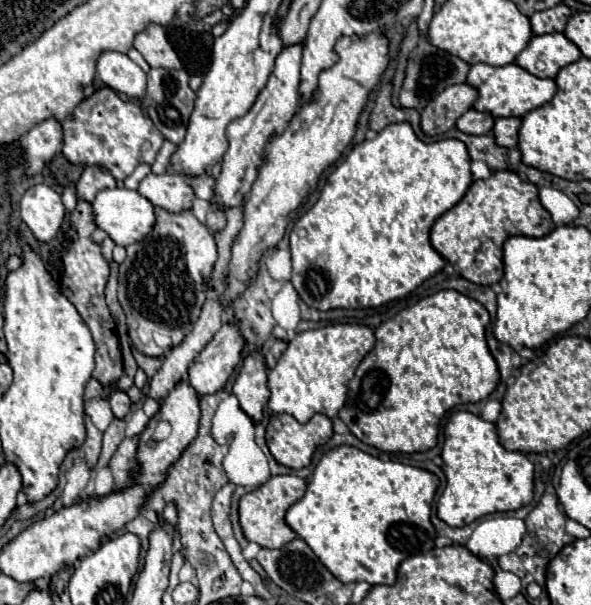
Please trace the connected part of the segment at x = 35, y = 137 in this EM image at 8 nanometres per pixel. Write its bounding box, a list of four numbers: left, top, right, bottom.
[21,118,61,176]

